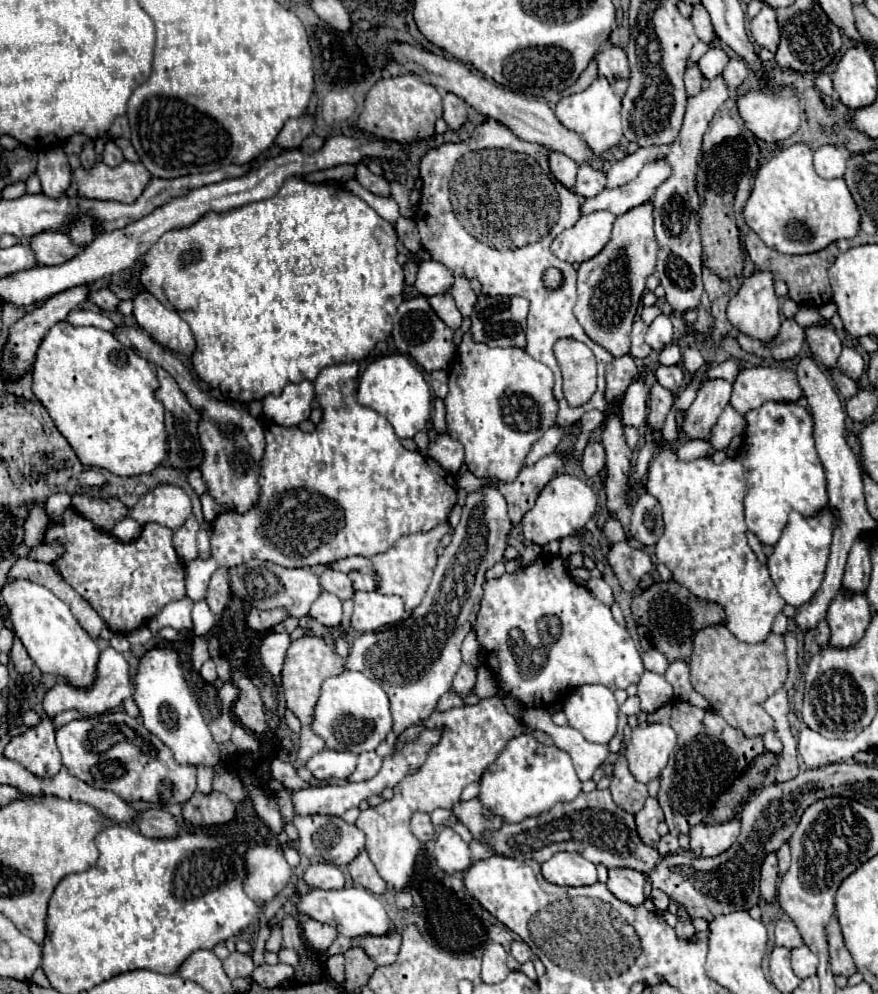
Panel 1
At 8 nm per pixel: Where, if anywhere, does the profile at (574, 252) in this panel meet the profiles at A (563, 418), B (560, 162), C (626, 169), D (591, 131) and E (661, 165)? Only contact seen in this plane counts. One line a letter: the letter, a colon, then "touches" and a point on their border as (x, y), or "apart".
A: touches (556, 237)
B: apart
C: apart
D: apart
E: touches (600, 210)

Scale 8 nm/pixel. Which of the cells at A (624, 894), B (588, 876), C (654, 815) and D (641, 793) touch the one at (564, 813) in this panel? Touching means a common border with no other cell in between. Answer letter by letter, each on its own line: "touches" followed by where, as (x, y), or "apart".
A: touches (627, 867)
B: touches (570, 851)
C: touches (640, 836)
D: touches (617, 804)

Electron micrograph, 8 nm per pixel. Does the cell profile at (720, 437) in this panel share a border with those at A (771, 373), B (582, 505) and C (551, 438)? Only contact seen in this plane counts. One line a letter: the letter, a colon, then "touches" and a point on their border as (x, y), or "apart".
A: touches (736, 409)
B: apart
C: apart

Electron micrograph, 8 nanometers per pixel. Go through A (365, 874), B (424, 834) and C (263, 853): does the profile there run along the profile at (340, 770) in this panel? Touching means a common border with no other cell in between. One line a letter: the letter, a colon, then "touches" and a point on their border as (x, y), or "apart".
A: apart
B: apart
C: apart

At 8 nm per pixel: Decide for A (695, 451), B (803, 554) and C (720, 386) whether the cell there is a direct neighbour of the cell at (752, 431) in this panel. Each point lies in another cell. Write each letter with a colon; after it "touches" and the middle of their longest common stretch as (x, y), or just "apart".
A: apart
B: touches (802, 516)
C: apart

